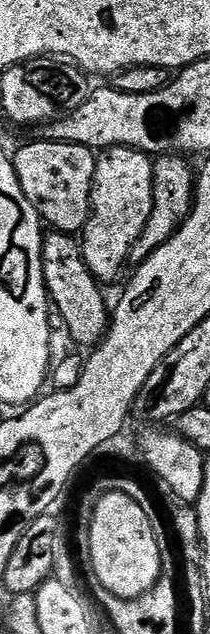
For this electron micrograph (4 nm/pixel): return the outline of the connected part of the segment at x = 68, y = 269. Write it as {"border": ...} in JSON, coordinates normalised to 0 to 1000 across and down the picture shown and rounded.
{"border":[[[229,366],[210,372],[210,402],[200,404],[210,453],[229,456],[238,476],[276,483],[310,505],[319,530],[381,546],[452,549],[514,525],[524,483],[495,478],[481,446],[410,423],[410,410],[381,396],[381,383],[338,369]]]}

